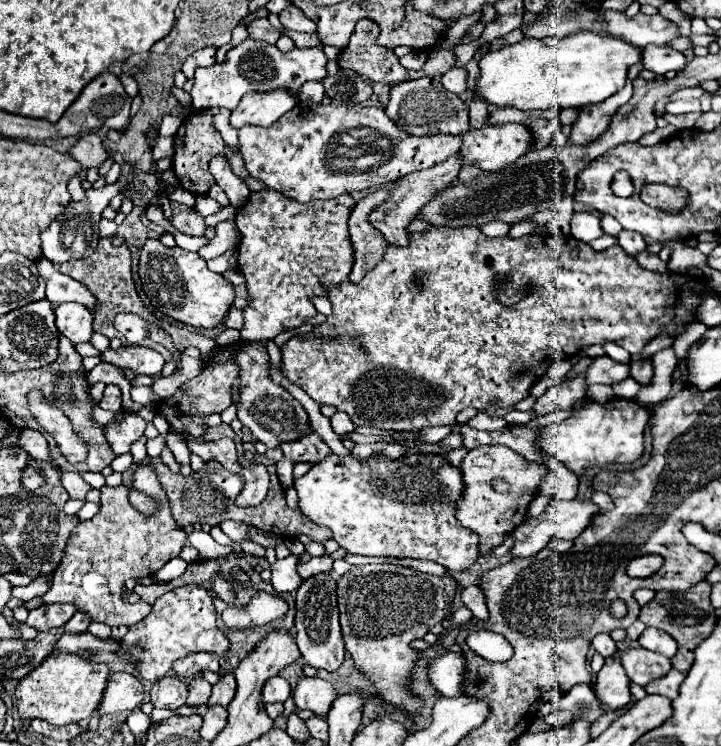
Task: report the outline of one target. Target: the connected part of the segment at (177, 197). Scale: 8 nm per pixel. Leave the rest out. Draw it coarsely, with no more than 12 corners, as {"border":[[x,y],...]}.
{"border":[[179,186],[167,193],[171,201],[184,204],[192,209],[195,195]]}

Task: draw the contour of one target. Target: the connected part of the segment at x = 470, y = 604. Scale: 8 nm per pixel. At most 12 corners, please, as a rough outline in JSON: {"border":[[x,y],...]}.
{"border":[[465,587],[461,601],[475,619],[489,617],[485,597],[477,587]]}

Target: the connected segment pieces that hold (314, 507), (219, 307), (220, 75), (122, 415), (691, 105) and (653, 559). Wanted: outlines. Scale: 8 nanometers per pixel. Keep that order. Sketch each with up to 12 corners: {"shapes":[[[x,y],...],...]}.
{"shapes":[[[327,455],[293,483],[299,511],[355,555],[463,571],[441,455]],[[143,245],[139,275],[155,309],[219,325],[235,287],[197,253]],[[247,37],[197,69],[194,109],[235,109],[249,91],[327,75],[323,45],[279,51]],[[129,411],[115,413],[103,433],[113,453],[123,455],[147,423]],[[699,99],[673,101],[667,105],[667,113],[681,115],[699,111]],[[655,554],[635,557],[627,563],[629,577],[649,577],[649,566],[661,566]]]}

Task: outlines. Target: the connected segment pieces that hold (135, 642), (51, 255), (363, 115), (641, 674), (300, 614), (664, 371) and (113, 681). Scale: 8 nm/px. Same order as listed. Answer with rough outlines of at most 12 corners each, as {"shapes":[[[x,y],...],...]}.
{"shapes":[[[185,585],[129,627],[117,657],[159,681],[173,661],[225,655],[211,593]],[[118,152],[119,181],[89,189],[41,231],[43,257],[61,265],[89,257],[101,211],[135,177]],[[295,105],[239,131],[297,201],[375,191],[461,149],[375,105]],[[637,619],[617,643],[627,677],[641,687],[665,677],[669,657],[639,645],[647,625]],[[337,581],[297,589],[295,641],[307,665],[337,671],[345,647]],[[671,347],[653,355],[651,383],[635,401],[651,407],[669,397],[675,353]],[[113,673],[101,707],[88,727],[96,730],[103,713],[131,711],[143,703],[135,675]]]}

